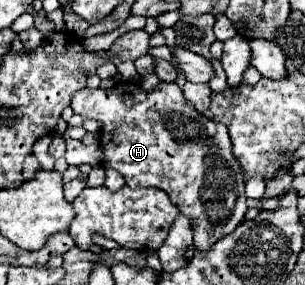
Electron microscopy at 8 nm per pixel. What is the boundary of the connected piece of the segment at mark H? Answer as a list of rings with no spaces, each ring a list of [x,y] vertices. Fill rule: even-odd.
[[[118,82],[112,90],[100,90],[100,88],[90,90],[90,88],[82,88],[82,90],[78,90],[78,92],[72,96],[72,104],[70,104],[70,106],[72,106],[72,110],[74,110],[76,114],[80,114],[82,118],[94,118],[94,120],[98,120],[98,122],[102,124],[102,130],[100,130],[100,146],[102,146],[102,150],[104,150],[104,162],[102,162],[104,166],[110,166],[110,168],[118,170],[118,172],[126,178],[126,184],[128,184],[130,188],[154,186],[154,188],[160,188],[160,190],[168,192],[172,204],[176,204],[178,210],[180,210],[186,218],[190,218],[190,222],[192,222],[194,248],[196,248],[196,250],[200,250],[200,252],[210,250],[210,246],[212,246],[216,240],[220,240],[222,236],[230,234],[230,232],[244,220],[244,214],[246,214],[246,210],[248,210],[248,202],[246,202],[248,198],[246,198],[246,194],[244,194],[244,174],[242,174],[240,164],[236,162],[236,158],[234,158],[234,154],[232,154],[232,142],[230,142],[228,130],[226,130],[224,124],[214,122],[214,120],[204,118],[202,114],[198,114],[198,112],[182,98],[182,90],[178,88],[178,84],[174,84],[174,82],[162,84],[160,88],[156,88],[156,90],[152,90],[152,92],[144,92],[136,82]]]

